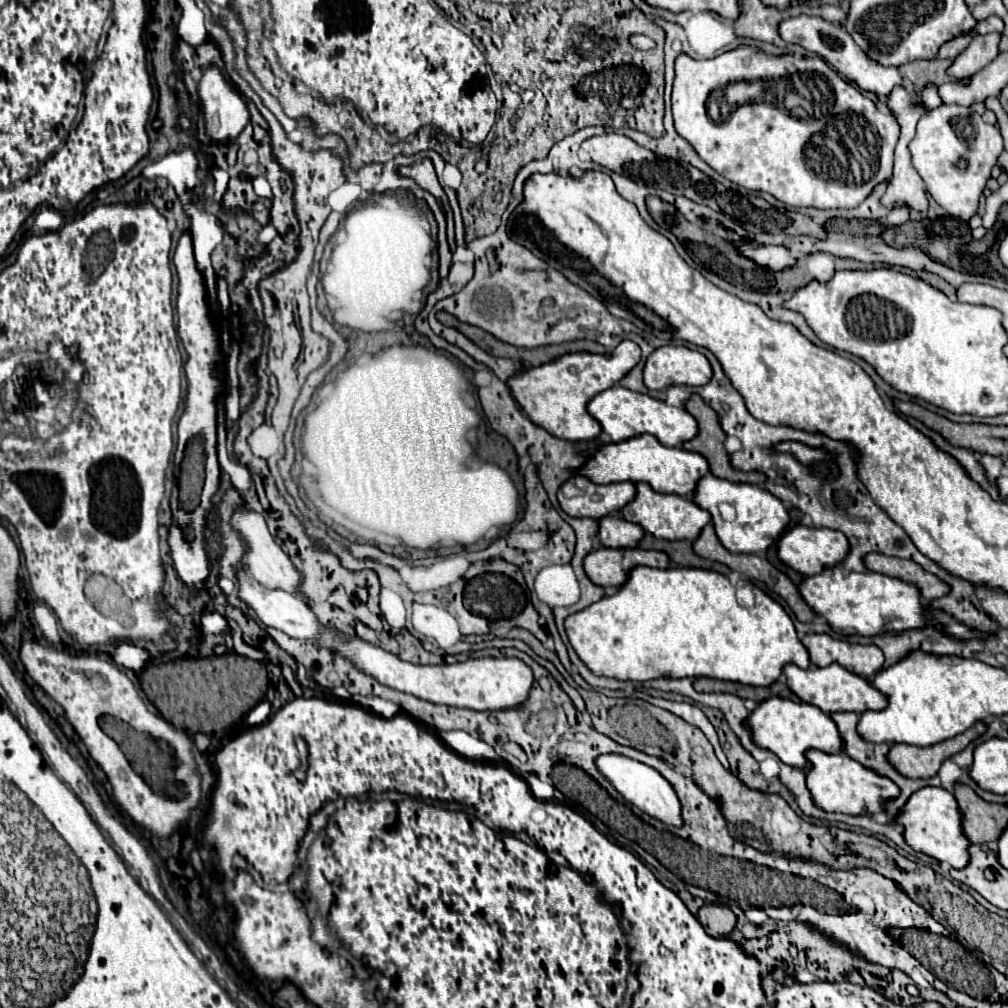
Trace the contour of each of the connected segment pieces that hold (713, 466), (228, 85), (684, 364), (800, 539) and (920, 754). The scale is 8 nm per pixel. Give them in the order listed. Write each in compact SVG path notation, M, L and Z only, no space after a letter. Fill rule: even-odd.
M694 394L686 400L686 410L698 420L698 426L700 426L698 436L684 444L686 450L702 454L710 464L710 472L718 478L724 478L730 482L750 482L756 486L764 486L764 482L768 480L768 478L764 478L764 474L742 472L730 464L730 454L724 448L726 434L720 426L720 418L698 394Z
M206 66L204 76L198 82L198 94L202 102L202 114L206 120L206 132L214 142L232 142L250 122L250 110L246 106L244 96L236 90L236 86L224 76L218 66Z
M662 346L650 354L644 366L644 384L650 390L670 386L704 386L712 378L708 358L686 346Z
M794 526L782 534L778 540L778 556L782 562L786 562L796 572L802 572L806 576L820 574L820 570L828 566L838 566L848 556L848 538L830 528L808 528L808 526Z
M976 722L966 732L926 748L910 746L910 744L892 744L888 758L894 764L894 768L908 778L932 778L938 774L940 762L962 752L972 740L976 740L984 732L986 732L986 724Z

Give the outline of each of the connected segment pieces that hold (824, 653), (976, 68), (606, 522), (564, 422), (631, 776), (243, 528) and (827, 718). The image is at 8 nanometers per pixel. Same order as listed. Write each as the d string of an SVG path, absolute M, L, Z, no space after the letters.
M806 634L802 644L808 648L812 664L830 666L836 662L864 678L876 674L884 664L884 654L874 644L850 644L846 640L836 640L828 634Z
M984 34L972 38L972 42L966 46L964 54L960 54L954 64L950 66L950 74L960 78L974 76L980 72L986 64L990 64L998 56L998 44L1000 44L1002 34Z
M606 516L600 520L598 538L600 538L602 546L606 546L606 548L638 546L642 536L644 536L644 530L640 530L640 526L624 520L624 518Z
M624 340L608 358L588 352L566 354L550 364L530 368L520 376L510 378L508 386L524 414L534 424L542 426L556 438L568 442L588 442L598 438L598 434L602 432L600 422L588 414L588 402L596 394L616 386L640 362L640 356L640 346Z
M602 754L596 758L596 766L598 770L612 782L612 786L636 808L640 808L642 812L662 820L664 824L670 826L680 826L682 824L682 816L680 816L680 802L678 796L674 792L674 788L650 766L640 764L636 760L624 758L620 754Z
M238 508L234 512L234 518L232 518L232 524L234 528L246 538L250 550L246 552L244 556L244 564L248 564L248 572L252 578L256 578L260 584L268 586L270 590L284 590L284 592L290 592L290 594L296 594L296 596L302 596L306 600L306 596L300 592L300 586L302 586L302 576L300 572L296 570L296 566L292 564L292 560L288 558L288 554L276 544L276 540L272 538L272 534L268 532L268 526L264 522L264 516L256 514L256 512L248 512L242 508Z
M770 698L762 702L748 718L746 722L752 728L756 744L762 748L772 750L784 764L794 768L808 768L806 752L816 748L828 754L836 754L844 748L844 738L840 738L840 732L836 730L836 722L832 722L832 716L822 712L818 706L806 704L806 702L794 702L786 698Z

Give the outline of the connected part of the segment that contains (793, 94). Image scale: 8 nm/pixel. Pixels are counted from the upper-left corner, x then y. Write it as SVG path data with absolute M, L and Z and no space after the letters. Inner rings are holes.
M740 46L712 60L694 60L680 54L676 58L676 78L671 97L676 132L694 146L698 156L710 168L748 190L768 192L794 208L856 208L876 184L892 178L894 146L900 136L900 126L894 116L874 106L868 98L860 98L858 106L856 96L854 106L854 94L858 94L858 90L846 82L838 88L828 86L826 90L820 90L814 82L814 78L822 78L818 74L808 76L808 80L804 76L804 82L778 80L798 72L818 72L826 78L838 78L838 74L818 56L768 56L752 46ZM764 78L768 78L768 104L746 102L738 106L726 122L722 122L720 116L706 116L710 92L726 88L728 82L754 82ZM830 94L832 106L824 108L824 100L828 100ZM812 96L814 106L824 108L824 112L790 114L784 108L772 106L784 104L784 100Z

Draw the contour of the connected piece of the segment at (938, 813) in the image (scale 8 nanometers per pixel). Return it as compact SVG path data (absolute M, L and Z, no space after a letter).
M926 786L910 796L902 814L898 816L898 822L906 828L904 838L914 850L924 852L924 854L948 864L950 868L962 870L964 866L968 866L968 858L970 858L970 854L968 854L970 840L964 834L962 818L964 816L960 814L956 796L950 790Z

